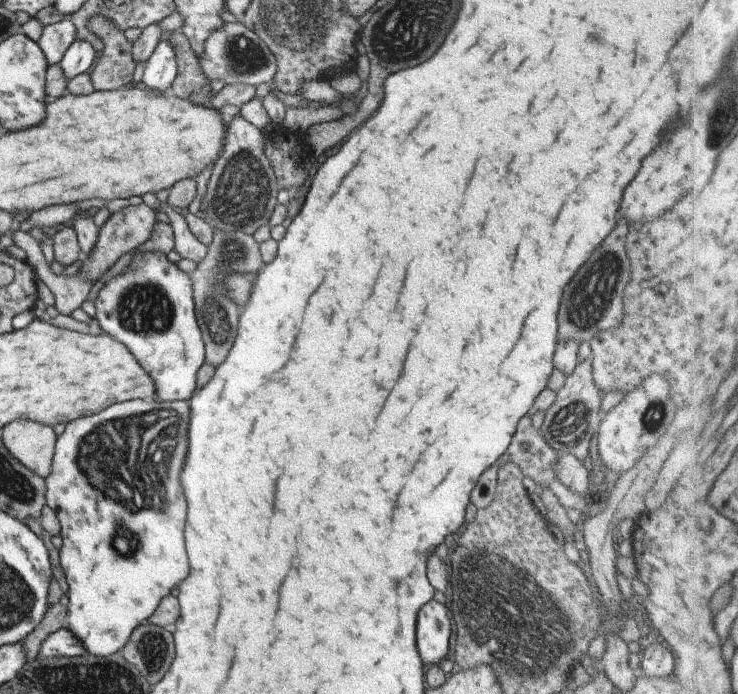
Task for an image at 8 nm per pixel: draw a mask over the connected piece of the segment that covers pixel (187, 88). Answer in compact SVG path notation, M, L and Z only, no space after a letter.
M177 30L168 40L176 52L178 74L171 86L172 92L178 98L196 102L196 104L208 105L215 96L210 87L210 80L204 76L204 72L198 66L198 59L188 42L187 36L182 30Z

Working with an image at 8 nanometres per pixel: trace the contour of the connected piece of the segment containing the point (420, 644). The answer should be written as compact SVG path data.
M430 600L418 612L416 648L422 664L438 665L448 654L452 622L442 604Z

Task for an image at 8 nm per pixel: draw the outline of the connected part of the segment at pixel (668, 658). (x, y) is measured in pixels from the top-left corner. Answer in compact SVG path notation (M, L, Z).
M661 640L647 646L641 653L639 673L650 678L662 678L672 675L675 669L675 656L670 648Z

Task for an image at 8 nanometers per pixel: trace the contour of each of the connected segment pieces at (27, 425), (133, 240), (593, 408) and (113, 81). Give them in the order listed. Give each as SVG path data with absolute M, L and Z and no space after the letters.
M32 420L12 422L2 432L8 452L40 478L50 474L56 439L53 427Z
M145 203L130 205L112 213L106 223L102 224L102 227L98 229L99 235L96 244L94 244L94 250L90 252L90 256L86 260L82 260L78 274L84 274L84 278L92 280L92 284L95 284L105 272L120 260L121 256L142 246L144 242L148 242L156 224L158 224L156 210Z
M592 358L582 360L567 376L564 386L557 392L554 404L546 410L541 433L546 442L557 452L569 452L580 462L589 465L590 440L598 432L601 423L600 408L605 394L592 378Z
M96 14L88 22L88 30L104 42L102 56L90 74L94 90L116 90L133 82L136 60L132 56L132 43L122 29L106 16Z

